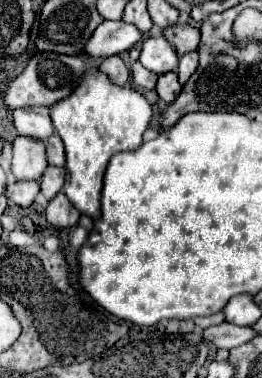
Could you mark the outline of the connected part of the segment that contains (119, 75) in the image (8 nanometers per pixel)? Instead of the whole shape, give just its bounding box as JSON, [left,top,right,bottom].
[99,56,129,86]

